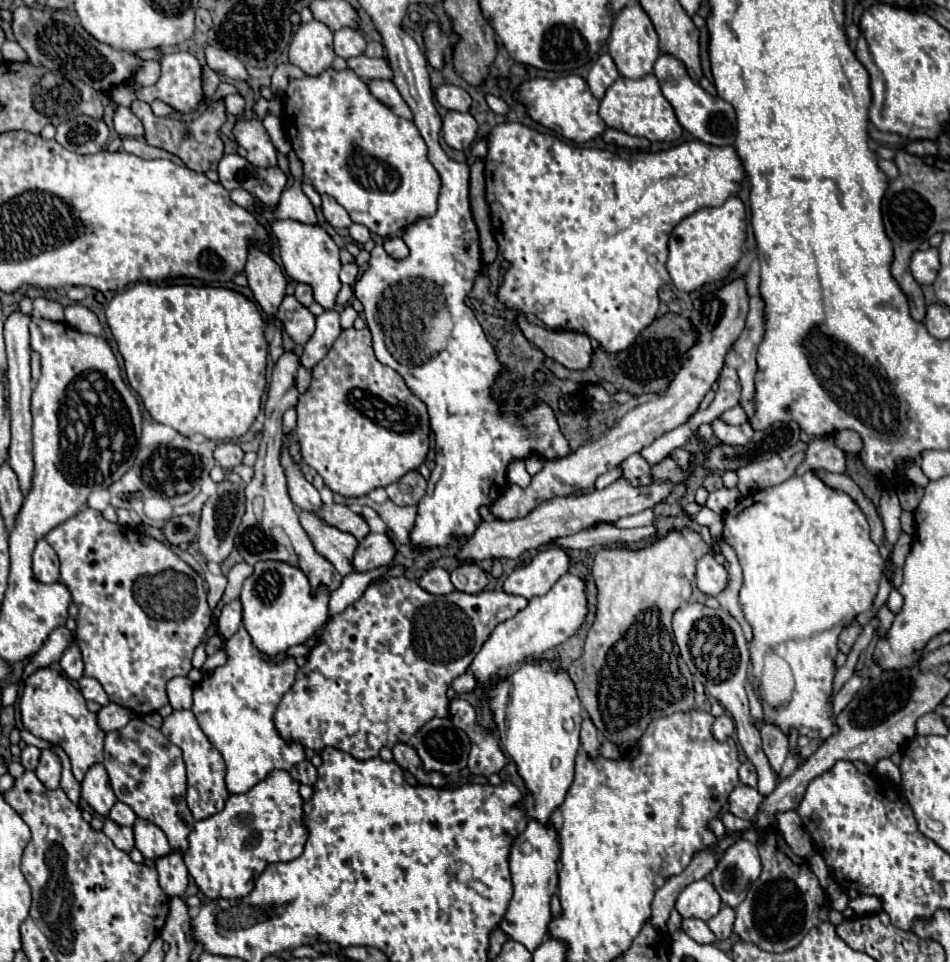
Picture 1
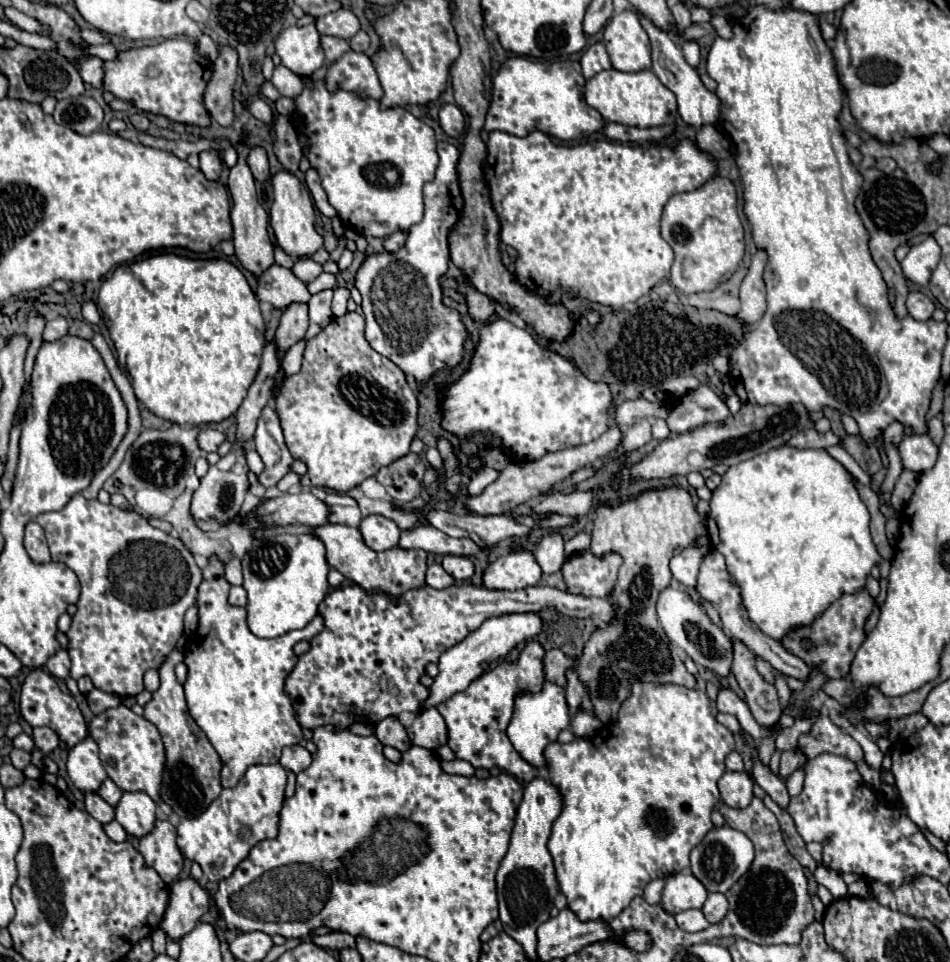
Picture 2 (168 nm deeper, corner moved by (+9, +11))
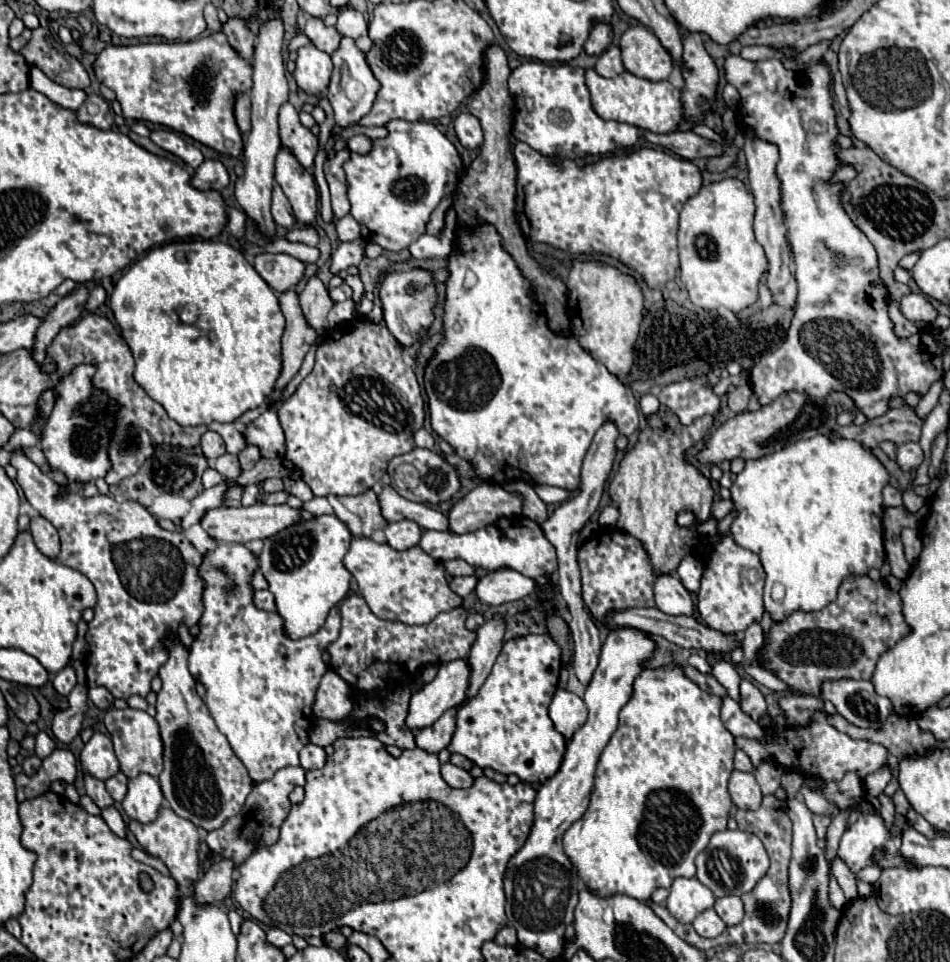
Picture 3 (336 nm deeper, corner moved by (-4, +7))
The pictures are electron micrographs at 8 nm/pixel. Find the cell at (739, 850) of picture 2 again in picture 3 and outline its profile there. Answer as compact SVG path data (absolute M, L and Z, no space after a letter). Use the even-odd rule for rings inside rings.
M723 830L723 832L715 832L715 834L711 836L709 846L697 856L697 880L701 880L717 898L727 896L727 894L737 894L737 896L741 896L741 894L751 892L751 890L755 888L755 884L767 874L767 870L769 870L769 856L767 856L767 852L765 852L763 842L761 842L755 834L743 832L743 830ZM715 850L725 850L729 856L737 856L737 858L739 858L739 874L733 878L733 890L727 888L727 886L723 886L723 882L711 880L711 874L709 874L709 870L707 870L707 860L709 860L709 856L711 856Z

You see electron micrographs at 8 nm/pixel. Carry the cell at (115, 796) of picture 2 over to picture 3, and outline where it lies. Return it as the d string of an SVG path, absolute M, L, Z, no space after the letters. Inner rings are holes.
M119 772L117 776L109 778L109 780L105 782L105 786L107 786L109 794L113 796L113 800L115 800L115 802L121 802L121 800L125 798L125 794L127 794L127 776L125 776L123 772Z

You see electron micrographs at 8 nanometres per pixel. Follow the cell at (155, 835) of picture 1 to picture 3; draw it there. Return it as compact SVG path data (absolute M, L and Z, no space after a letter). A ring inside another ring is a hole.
M141 774L133 780L129 780L129 792L121 806L131 820L149 824L157 818L161 804L163 804L163 796L161 796L157 778Z

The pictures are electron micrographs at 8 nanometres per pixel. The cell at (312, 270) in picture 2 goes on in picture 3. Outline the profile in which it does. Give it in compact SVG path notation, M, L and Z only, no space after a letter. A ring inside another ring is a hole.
M363 240L339 244L339 248L333 252L333 258L331 258L331 266L329 266L331 274L339 274L349 266L359 264L359 260L363 258L363 244L365 244Z

